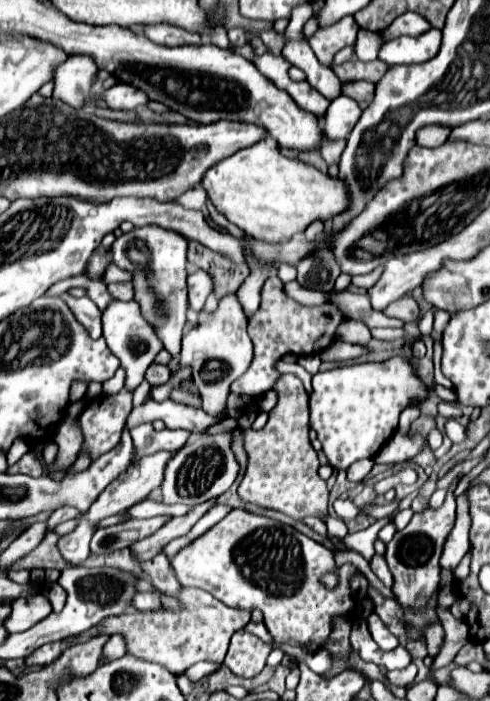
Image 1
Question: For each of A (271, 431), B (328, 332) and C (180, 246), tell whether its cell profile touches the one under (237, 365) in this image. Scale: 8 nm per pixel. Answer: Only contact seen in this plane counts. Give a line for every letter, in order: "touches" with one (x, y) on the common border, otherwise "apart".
A: apart
B: touches (252, 357)
C: touches (180, 345)

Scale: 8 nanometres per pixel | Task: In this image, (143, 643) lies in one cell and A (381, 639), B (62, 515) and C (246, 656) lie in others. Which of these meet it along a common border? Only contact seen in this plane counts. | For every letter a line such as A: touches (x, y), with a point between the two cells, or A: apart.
A: apart
B: apart
C: touches (229, 644)

